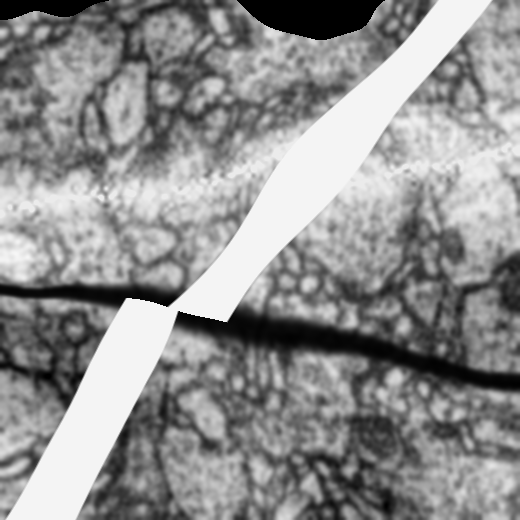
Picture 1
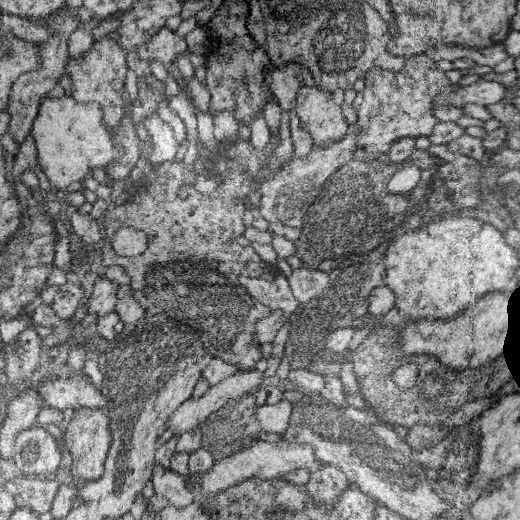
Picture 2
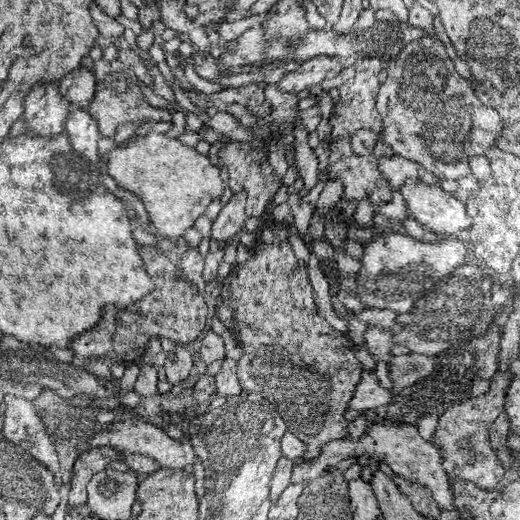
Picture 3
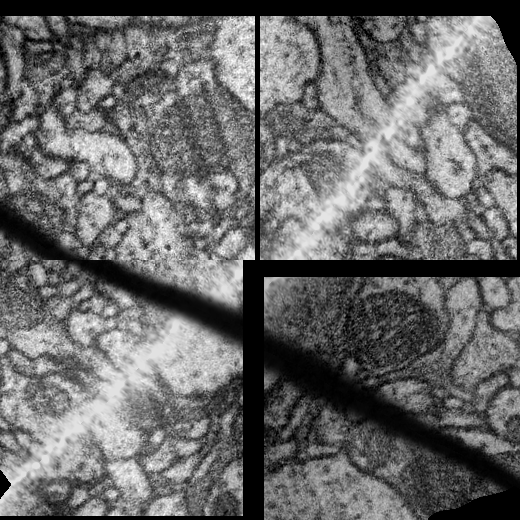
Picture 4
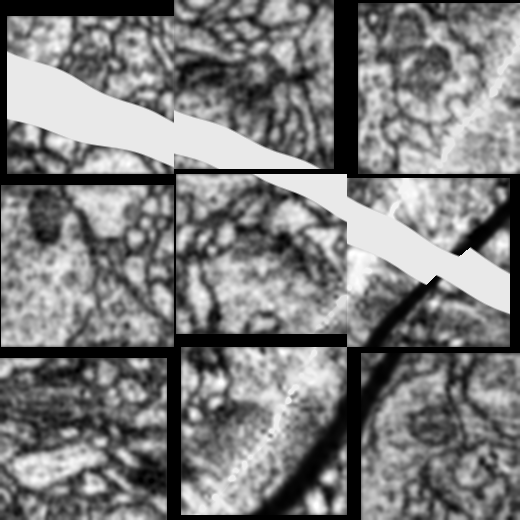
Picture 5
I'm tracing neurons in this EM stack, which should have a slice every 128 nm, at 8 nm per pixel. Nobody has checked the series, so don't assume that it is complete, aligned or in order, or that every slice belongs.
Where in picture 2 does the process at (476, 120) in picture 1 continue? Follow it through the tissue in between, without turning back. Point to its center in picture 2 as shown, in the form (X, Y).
(23, 29)

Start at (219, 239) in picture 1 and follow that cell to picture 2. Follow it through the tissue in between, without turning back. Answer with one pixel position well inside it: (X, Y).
(235, 66)

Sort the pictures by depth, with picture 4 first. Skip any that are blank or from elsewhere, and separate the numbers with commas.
4, 2, 3, 5, 1

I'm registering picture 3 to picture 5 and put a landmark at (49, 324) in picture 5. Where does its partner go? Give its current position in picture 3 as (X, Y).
(104, 305)

